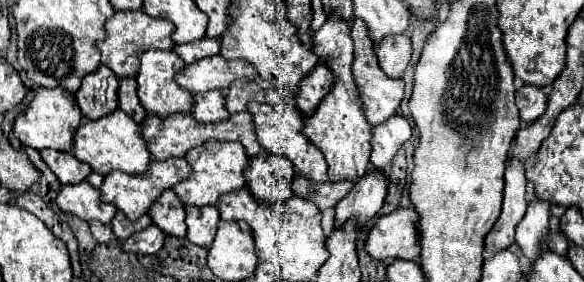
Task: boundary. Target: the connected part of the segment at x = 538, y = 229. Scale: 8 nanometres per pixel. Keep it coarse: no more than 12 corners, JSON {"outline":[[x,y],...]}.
{"outline":[[536,200],[516,228],[528,260],[546,250],[550,204]]}

